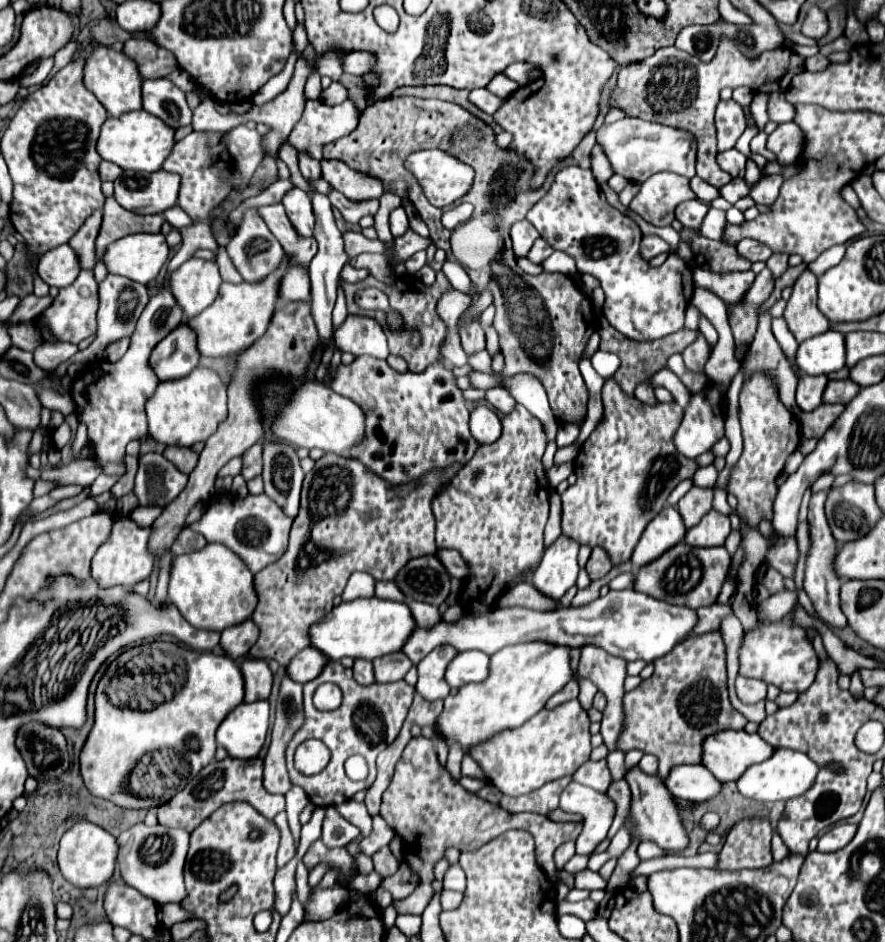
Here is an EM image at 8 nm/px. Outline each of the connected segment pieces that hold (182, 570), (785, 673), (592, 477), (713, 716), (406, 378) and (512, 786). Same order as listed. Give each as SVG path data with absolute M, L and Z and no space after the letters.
M206 544L198 552L176 556L170 570L168 598L194 628L216 632L242 624L242 620L252 616L258 604L252 572L230 548L222 544Z
M790 614L778 622L778 624L764 624L758 622L758 626L746 634L744 646L740 652L740 672L742 676L760 678L764 682L776 684L784 692L804 692L814 682L814 676L818 672L818 658L812 648L812 642L806 640L804 628L790 624Z
M612 378L605 380L602 402L606 420L580 448L574 466L576 484L568 486L568 490L562 494L562 534L574 538L580 544L604 548L612 560L612 566L618 566L630 560L646 524L664 508L666 498L676 488L676 484L696 472L696 462L682 456L674 446L674 434L684 414L676 402L670 404L670 414L664 412L660 414L660 420L646 420L650 416L648 408L644 408L642 402L638 402L634 396L626 396Z
M720 630L690 636L674 652L654 660L654 674L648 680L642 680L638 688L624 694L624 724L622 734L618 736L618 750L642 750L658 758L658 776L666 782L670 770L680 764L700 764L702 762L702 744L708 736L722 730L744 730L746 718L732 708L728 700L728 676L726 676L726 646Z
M370 356L356 358L350 366L340 366L338 374L332 382L332 390L346 398L352 398L366 412L366 444L354 448L350 452L352 458L362 460L366 468L378 472L388 484L406 484L410 480L418 480L422 472L430 468L440 468L442 464L450 464L450 460L470 460L478 450L478 442L470 436L470 412L462 398L460 388L454 384L454 374L444 364L432 364L424 372L396 372L388 366L386 360L376 360Z
M578 700L564 702L554 710L542 710L520 728L502 730L468 750L486 778L506 796L522 796L550 780L570 776L590 758L590 720Z

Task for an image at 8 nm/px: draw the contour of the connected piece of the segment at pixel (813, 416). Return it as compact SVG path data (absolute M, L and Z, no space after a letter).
M820 404L812 412L800 412L798 414L798 428L804 438L816 436L820 438L822 432L840 416L842 404Z

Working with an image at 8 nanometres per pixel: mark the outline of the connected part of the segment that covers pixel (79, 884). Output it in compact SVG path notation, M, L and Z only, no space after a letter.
M76 822L70 830L66 830L66 834L60 840L58 864L60 864L62 876L72 886L80 890L88 890L88 888L98 888L112 878L116 856L118 856L118 842L110 832L106 832L104 828L92 822Z

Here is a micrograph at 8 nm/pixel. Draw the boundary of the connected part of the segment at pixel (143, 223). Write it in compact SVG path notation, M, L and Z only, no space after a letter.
M114 196L106 198L104 202L104 218L102 218L102 228L100 234L96 238L96 258L102 260L106 248L128 236L128 234L138 234L138 232L160 232L160 226L164 222L162 214L154 214L154 216L140 216L134 214L126 208L122 208Z

